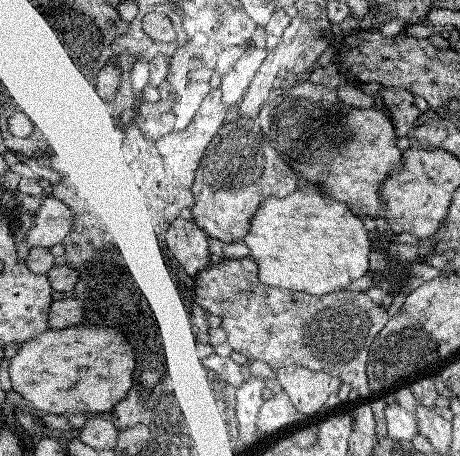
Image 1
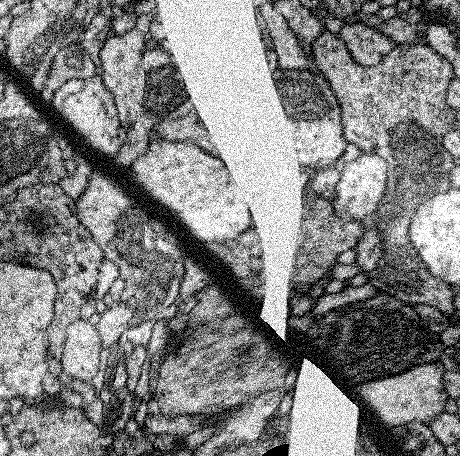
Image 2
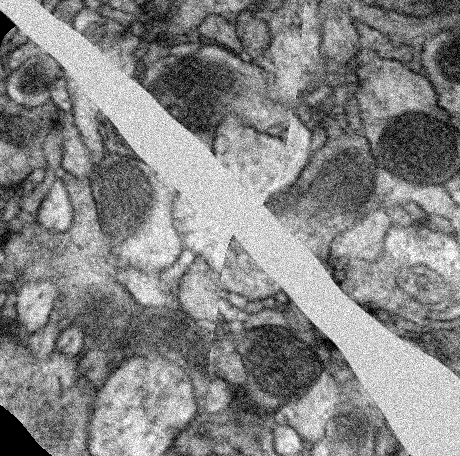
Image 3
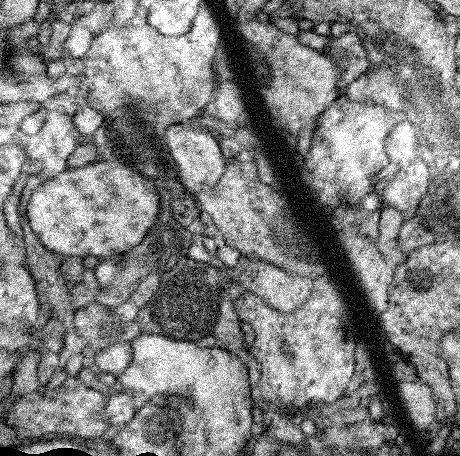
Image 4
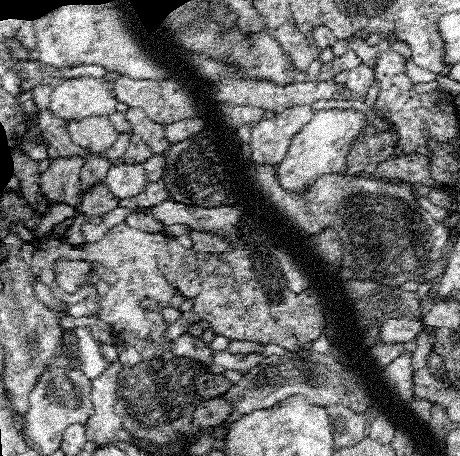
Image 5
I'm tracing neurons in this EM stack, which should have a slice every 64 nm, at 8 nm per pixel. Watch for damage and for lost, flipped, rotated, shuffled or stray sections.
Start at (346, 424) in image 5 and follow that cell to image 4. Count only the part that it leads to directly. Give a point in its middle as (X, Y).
(86, 153)

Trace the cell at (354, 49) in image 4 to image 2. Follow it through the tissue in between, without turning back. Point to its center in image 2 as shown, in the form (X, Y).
(95, 35)

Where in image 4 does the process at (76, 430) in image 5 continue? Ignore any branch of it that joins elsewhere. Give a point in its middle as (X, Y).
(119, 411)

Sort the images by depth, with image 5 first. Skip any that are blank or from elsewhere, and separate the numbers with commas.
5, 3, 1, 2, 4

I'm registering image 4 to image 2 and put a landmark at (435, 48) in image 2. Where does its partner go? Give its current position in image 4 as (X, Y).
(103, 26)

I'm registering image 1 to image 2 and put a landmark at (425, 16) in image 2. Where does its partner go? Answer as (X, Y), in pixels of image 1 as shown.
(125, 119)

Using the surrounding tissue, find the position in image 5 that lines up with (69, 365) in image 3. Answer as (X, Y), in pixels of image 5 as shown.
(369, 449)

